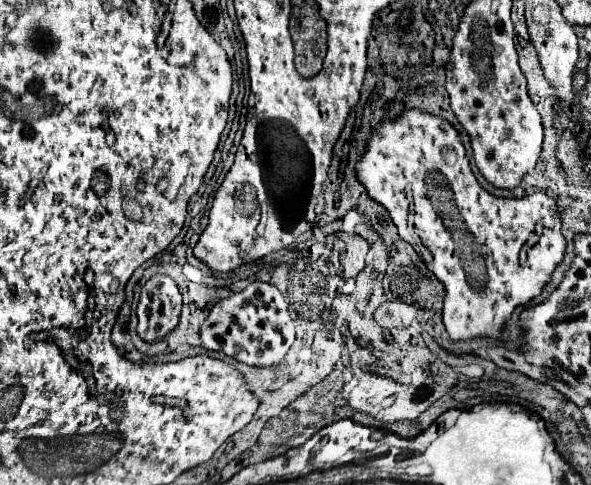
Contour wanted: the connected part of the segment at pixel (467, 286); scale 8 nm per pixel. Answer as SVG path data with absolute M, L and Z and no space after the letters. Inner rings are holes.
M406 109L396 119L384 117L368 135L366 149L358 157L354 173L368 197L388 211L400 239L414 247L424 265L444 285L442 323L450 341L468 341L476 337L502 339L504 325L510 321L514 309L538 297L552 279L556 265L564 259L566 239L560 233L562 221L556 201L546 193L532 193L522 198L490 195L476 181L460 133L454 125L424 109ZM464 233L468 235L468 245L460 237ZM478 265L482 265L482 279L476 277Z

